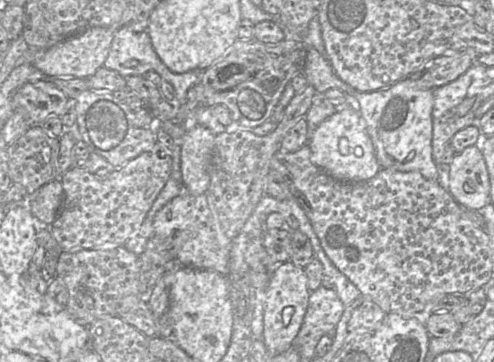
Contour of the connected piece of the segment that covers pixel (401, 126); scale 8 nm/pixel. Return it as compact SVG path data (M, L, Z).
M406 78L383 90L354 91L347 96L353 96L355 100L355 105L365 122L381 168L406 172L418 171L425 178L439 182L438 168L432 157L433 89L419 88L410 78Z

